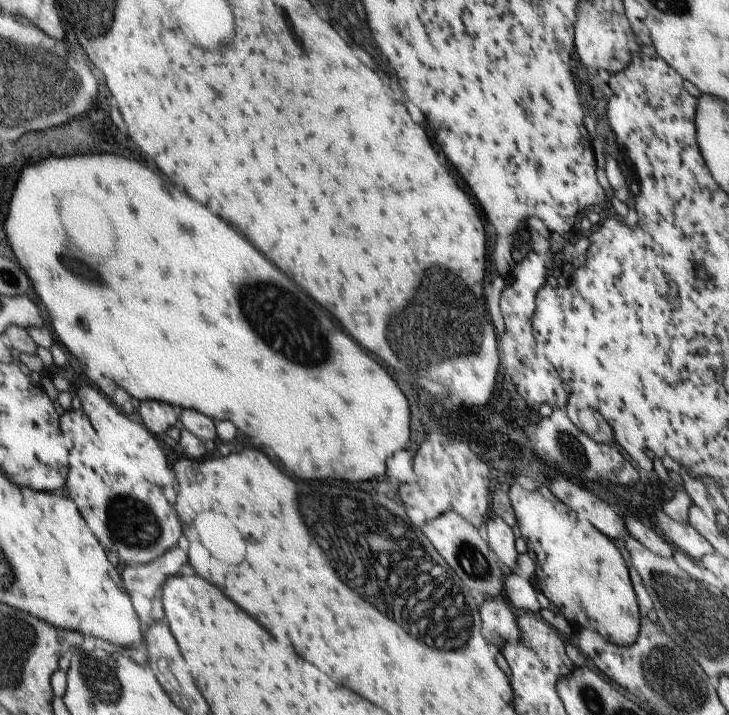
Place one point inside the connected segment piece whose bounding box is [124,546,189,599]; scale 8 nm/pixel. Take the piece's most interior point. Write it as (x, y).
(150, 579)

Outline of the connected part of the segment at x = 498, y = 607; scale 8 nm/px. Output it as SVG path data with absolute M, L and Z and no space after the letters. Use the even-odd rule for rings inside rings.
M504 594L486 596L480 614L483 615L483 628L497 632L504 642L519 637L517 611L510 605Z

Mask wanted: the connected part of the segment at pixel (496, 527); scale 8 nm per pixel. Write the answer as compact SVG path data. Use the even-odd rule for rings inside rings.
M490 515L487 525L483 528L489 548L496 553L501 564L506 564L512 570L516 568L516 548L514 548L514 532L498 515Z

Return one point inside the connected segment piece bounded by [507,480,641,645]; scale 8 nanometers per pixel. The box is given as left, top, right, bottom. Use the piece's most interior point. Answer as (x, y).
(578, 569)

